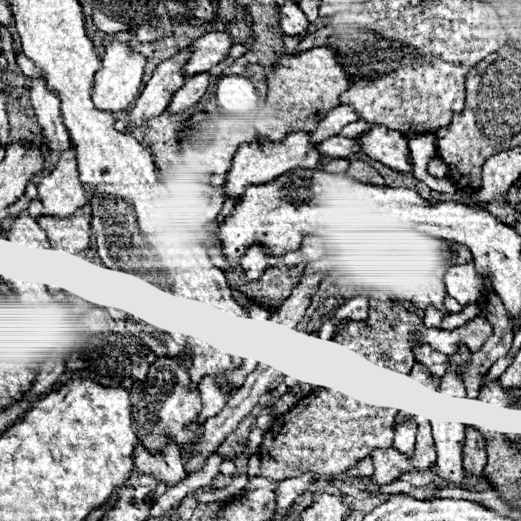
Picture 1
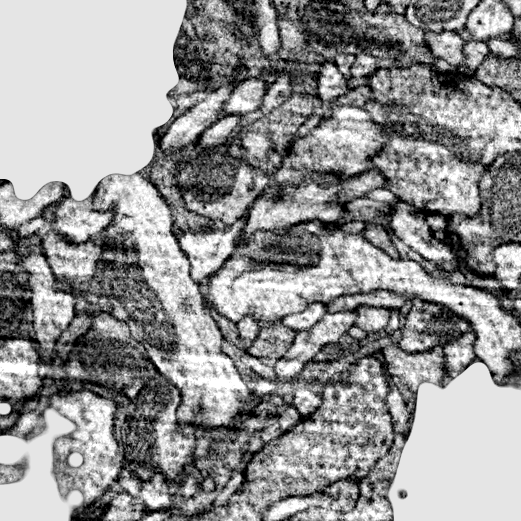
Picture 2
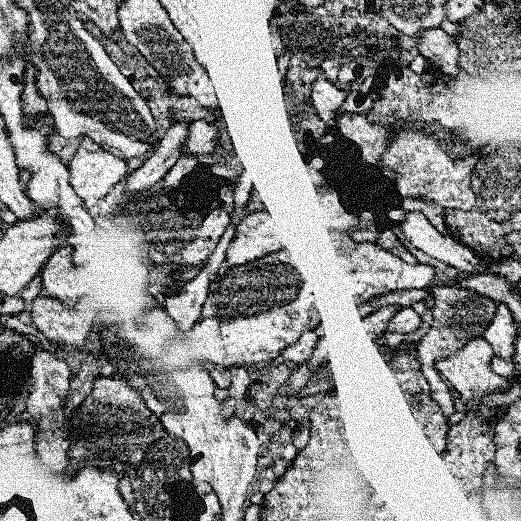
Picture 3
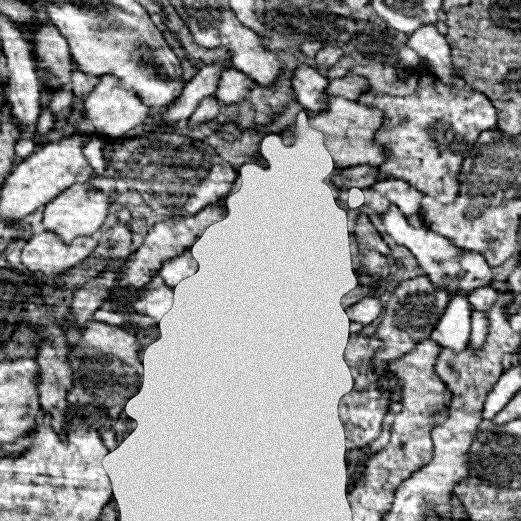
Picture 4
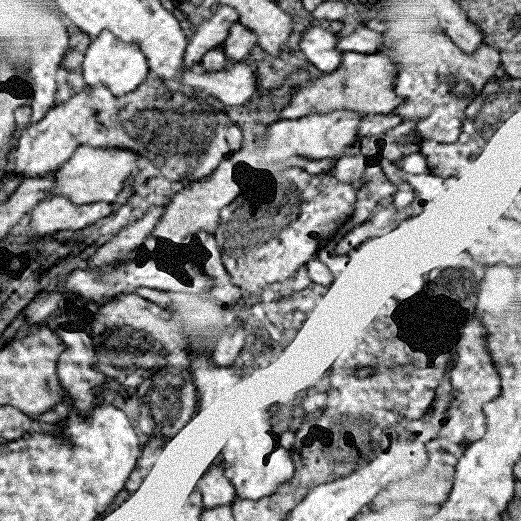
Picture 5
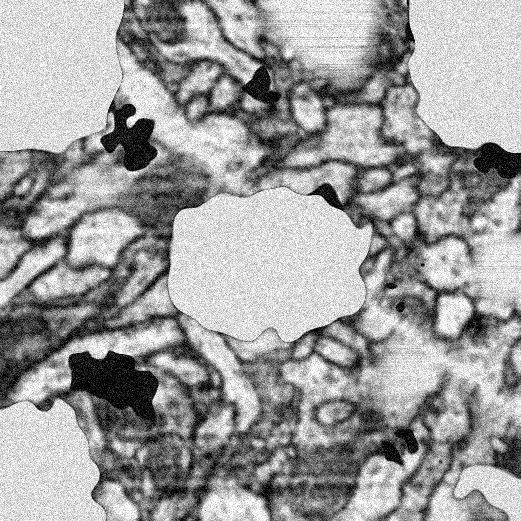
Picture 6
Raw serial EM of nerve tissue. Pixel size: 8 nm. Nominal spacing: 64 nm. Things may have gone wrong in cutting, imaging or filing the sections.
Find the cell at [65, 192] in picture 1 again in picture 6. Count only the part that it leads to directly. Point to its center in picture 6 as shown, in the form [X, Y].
[100, 237]

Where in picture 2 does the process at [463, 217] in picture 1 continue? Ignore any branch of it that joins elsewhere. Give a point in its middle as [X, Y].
[277, 275]

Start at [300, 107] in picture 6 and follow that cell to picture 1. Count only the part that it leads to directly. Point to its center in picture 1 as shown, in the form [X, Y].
[293, 24]

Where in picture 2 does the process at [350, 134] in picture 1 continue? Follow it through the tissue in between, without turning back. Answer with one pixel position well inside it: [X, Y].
[385, 196]

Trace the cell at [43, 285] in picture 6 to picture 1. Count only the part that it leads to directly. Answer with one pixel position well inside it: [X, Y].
[68, 236]

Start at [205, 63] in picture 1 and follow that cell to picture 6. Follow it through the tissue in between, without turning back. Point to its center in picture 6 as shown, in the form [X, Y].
[226, 91]

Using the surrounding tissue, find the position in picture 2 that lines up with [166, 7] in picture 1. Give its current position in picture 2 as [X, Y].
[199, 52]

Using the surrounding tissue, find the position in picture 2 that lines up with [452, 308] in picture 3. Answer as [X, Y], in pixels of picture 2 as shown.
[424, 318]

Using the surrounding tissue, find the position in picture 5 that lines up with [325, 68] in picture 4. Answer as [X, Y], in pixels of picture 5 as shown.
[326, 22]

